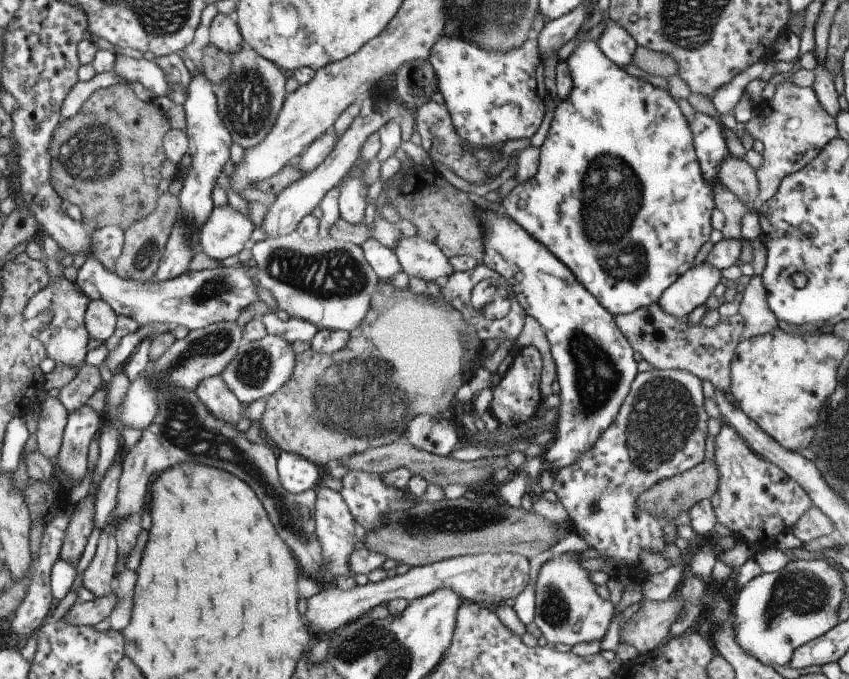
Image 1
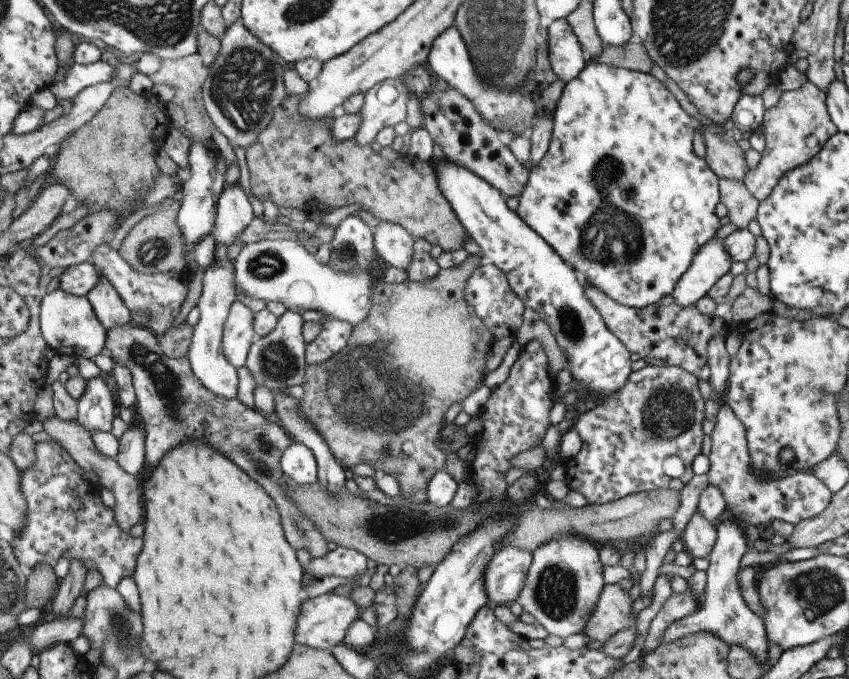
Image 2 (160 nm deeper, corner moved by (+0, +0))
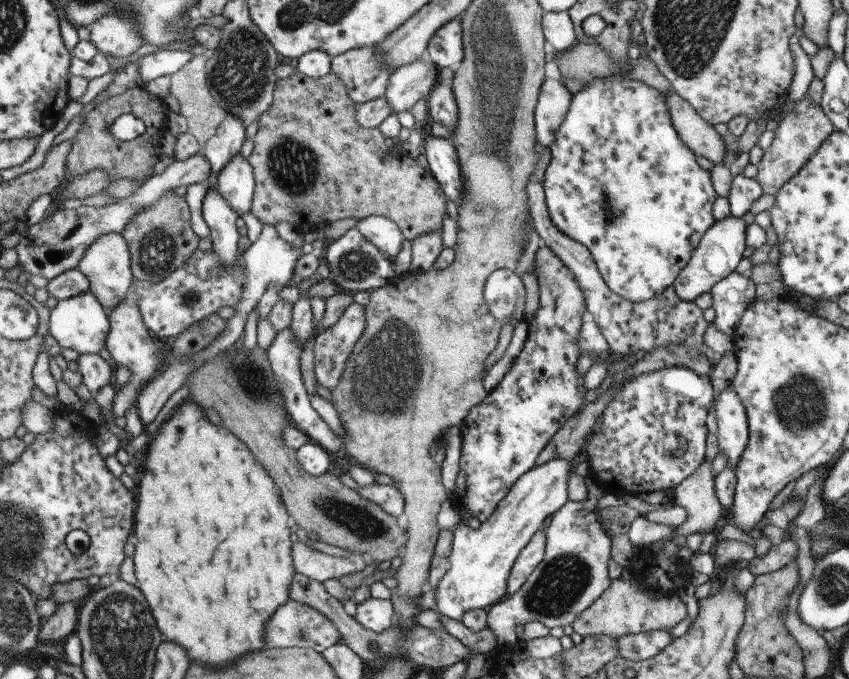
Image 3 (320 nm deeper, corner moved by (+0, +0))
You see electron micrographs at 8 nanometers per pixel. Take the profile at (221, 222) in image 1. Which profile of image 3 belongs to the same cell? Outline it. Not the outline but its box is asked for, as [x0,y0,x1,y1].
[217,154,252,217]

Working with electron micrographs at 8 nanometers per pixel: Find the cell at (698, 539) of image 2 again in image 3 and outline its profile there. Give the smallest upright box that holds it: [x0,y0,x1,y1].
[672,460,725,537]

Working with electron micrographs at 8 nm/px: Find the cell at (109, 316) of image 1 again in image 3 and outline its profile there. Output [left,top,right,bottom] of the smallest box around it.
[79,232,135,310]

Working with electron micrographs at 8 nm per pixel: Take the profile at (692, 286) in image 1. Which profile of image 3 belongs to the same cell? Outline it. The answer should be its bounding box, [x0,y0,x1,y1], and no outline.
[673,216,745,302]

